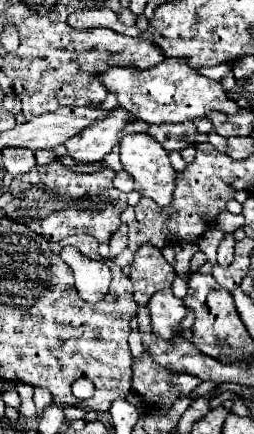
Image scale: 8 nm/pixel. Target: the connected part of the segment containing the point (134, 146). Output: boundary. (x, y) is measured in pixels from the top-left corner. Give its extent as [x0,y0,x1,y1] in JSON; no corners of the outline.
[119,134,175,206]

